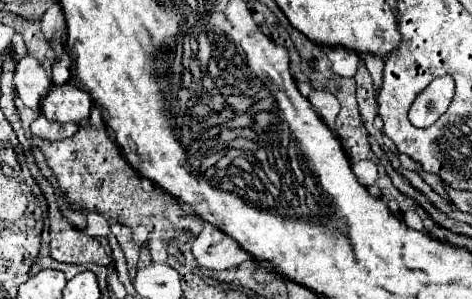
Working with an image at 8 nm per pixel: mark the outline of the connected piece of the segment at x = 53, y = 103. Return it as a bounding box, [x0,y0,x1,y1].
[41,83,91,123]

